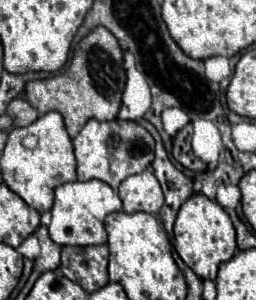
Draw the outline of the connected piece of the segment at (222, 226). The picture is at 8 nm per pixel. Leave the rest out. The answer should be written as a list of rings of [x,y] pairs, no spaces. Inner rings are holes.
[[[192,194],[186,204],[182,204],[176,224],[174,224],[174,248],[180,254],[180,258],[194,270],[196,276],[216,280],[218,266],[226,260],[230,260],[236,252],[236,230],[232,226],[230,216],[224,212],[224,208],[206,198],[204,194]]]

